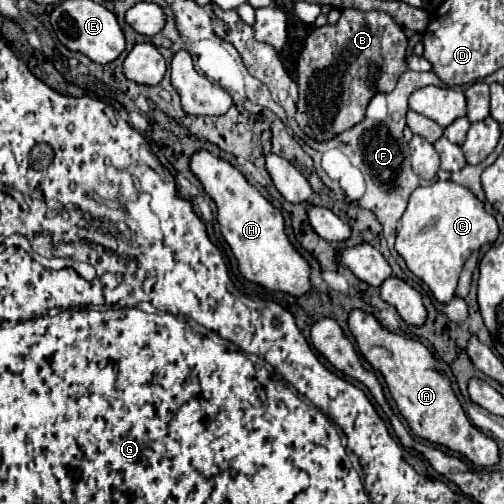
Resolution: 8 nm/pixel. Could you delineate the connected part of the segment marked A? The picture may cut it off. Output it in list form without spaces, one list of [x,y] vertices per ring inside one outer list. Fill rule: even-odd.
[[[354,309],[350,313],[348,325],[358,341],[362,355],[370,361],[374,369],[378,369],[384,375],[390,395],[396,401],[398,411],[408,421],[414,435],[444,445],[470,459],[474,465],[492,467],[500,461],[496,441],[470,423],[456,393],[452,391],[450,379],[434,369],[436,359],[424,343],[388,331],[380,325],[380,321],[374,315],[364,313],[360,309]]]

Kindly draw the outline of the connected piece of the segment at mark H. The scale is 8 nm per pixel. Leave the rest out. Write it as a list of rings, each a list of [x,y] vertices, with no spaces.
[[[198,151],[190,159],[192,173],[202,181],[206,193],[218,207],[218,223],[222,237],[232,247],[240,273],[270,291],[282,291],[290,295],[306,295],[312,289],[310,263],[296,251],[286,235],[282,213],[252,187],[246,177],[226,159],[212,155],[210,151]]]

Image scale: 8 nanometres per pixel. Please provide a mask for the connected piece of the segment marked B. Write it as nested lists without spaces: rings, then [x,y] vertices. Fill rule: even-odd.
[[[344,9],[340,15],[340,21],[336,25],[324,25],[320,29],[314,29],[306,43],[304,49],[298,57],[298,111],[296,111],[296,121],[300,125],[300,129],[316,139],[316,141],[326,141],[336,137],[338,133],[354,127],[356,123],[360,123],[364,119],[366,113],[366,105],[368,101],[380,93],[380,91],[392,91],[396,87],[398,77],[406,71],[406,35],[400,29],[400,25],[382,11],[358,11],[358,9]],[[362,67],[362,83],[354,83],[354,99],[352,97],[352,81],[356,77],[356,73]]]

